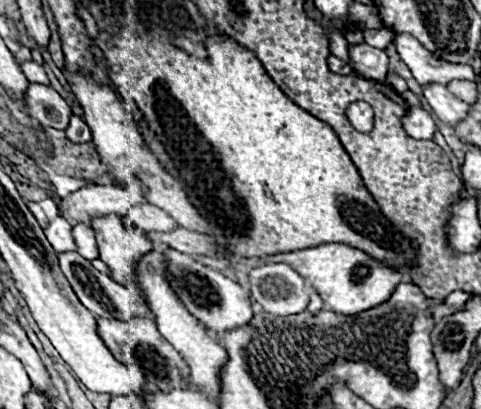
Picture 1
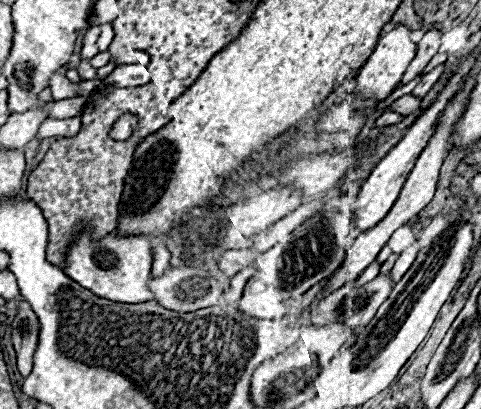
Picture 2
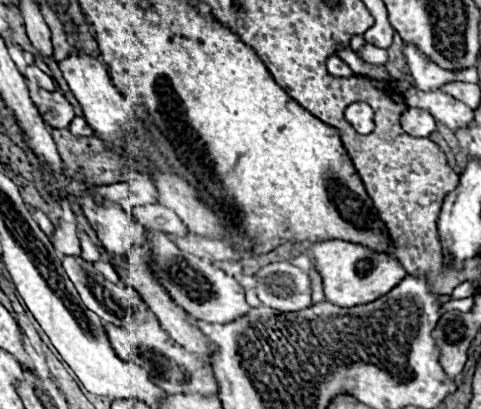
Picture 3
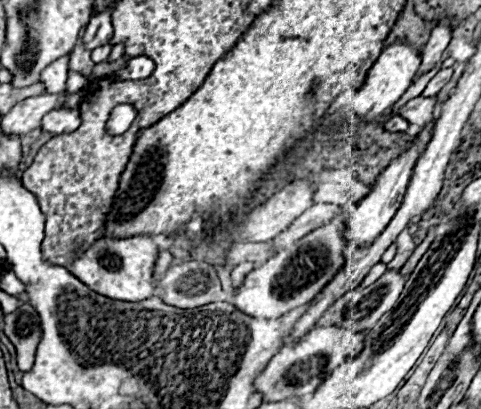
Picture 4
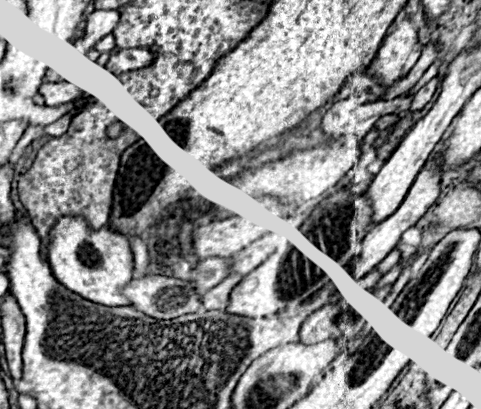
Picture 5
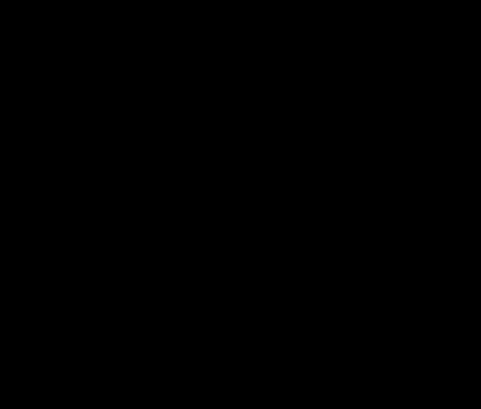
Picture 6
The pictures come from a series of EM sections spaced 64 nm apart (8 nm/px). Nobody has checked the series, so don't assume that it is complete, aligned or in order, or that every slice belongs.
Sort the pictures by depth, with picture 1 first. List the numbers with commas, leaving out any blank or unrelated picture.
1, 3, 4, 2, 5

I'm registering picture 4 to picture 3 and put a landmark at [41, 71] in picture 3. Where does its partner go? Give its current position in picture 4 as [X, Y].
[439, 71]

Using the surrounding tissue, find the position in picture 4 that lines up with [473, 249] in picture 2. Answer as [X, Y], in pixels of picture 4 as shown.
[476, 255]

